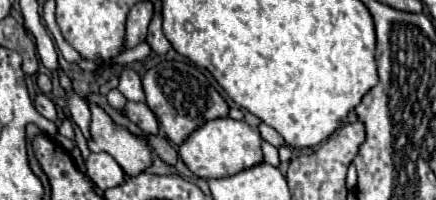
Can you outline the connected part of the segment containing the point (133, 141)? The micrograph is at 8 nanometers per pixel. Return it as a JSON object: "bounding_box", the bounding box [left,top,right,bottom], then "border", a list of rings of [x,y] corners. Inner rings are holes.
{"bounding_box":[91,106,151,176],"border":[[[91,106],[91,152],[107,152],[125,170],[127,176],[137,176],[151,164],[151,150],[145,140],[117,126],[99,106]]]}

